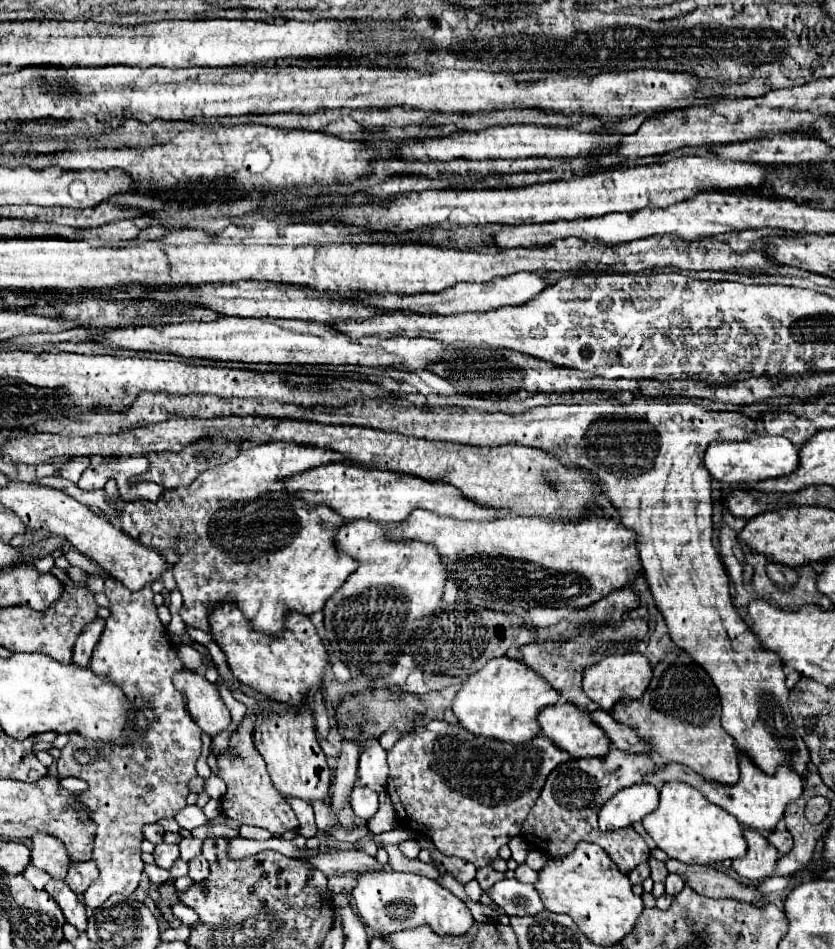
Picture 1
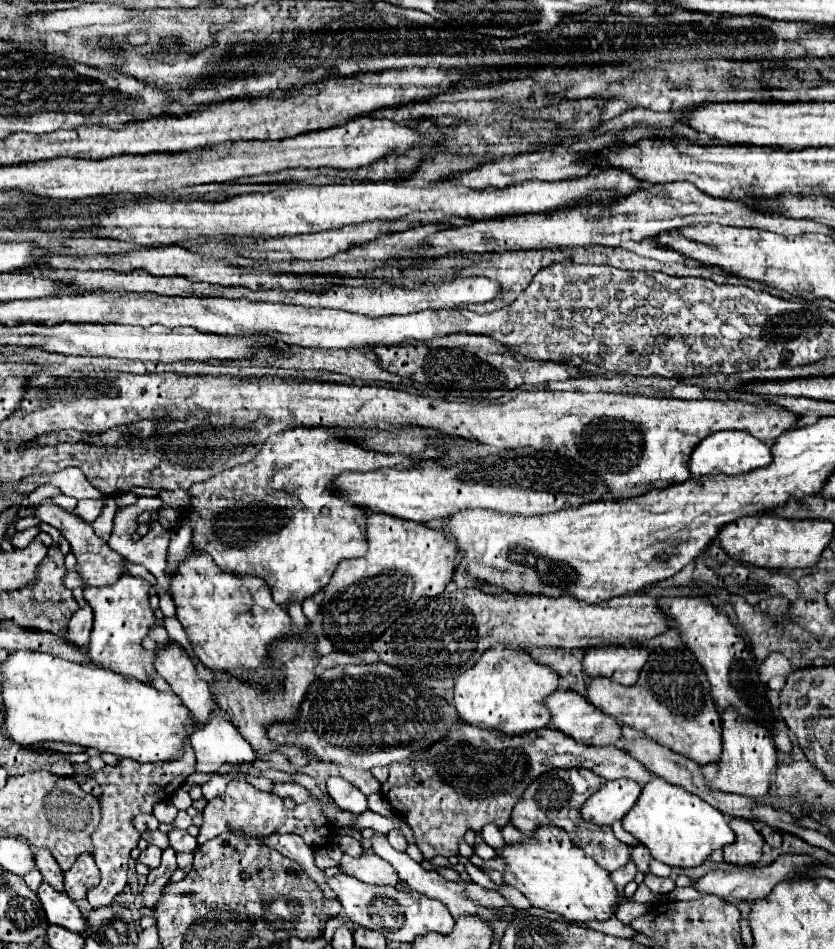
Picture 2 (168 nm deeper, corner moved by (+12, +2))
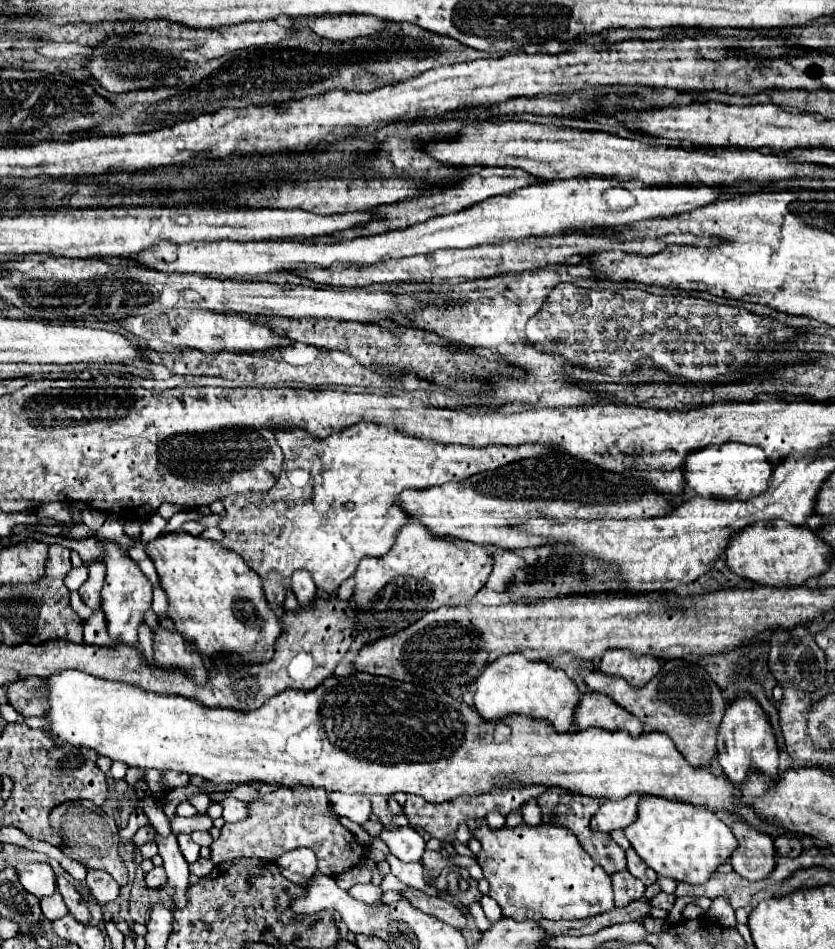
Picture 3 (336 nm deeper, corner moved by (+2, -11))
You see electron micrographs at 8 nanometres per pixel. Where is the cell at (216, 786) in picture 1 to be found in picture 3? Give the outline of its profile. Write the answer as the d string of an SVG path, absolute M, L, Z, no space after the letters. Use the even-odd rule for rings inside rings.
M227 797L221 801L221 807L223 807L223 819L229 821L229 823L235 823L235 821L241 821L245 815L247 815L247 803L245 801L239 801L235 797Z

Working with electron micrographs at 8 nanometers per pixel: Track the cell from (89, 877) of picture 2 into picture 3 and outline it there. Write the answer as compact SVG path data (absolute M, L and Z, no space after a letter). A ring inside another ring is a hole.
M89 871L85 883L97 905L107 905L119 897L119 883L107 871Z

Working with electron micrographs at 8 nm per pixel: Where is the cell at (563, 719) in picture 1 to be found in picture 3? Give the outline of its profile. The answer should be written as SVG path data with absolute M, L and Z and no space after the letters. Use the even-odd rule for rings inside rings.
M587 691L575 709L573 729L585 731L589 727L599 727L605 731L627 731L631 737L639 737L643 733L643 725L613 699Z

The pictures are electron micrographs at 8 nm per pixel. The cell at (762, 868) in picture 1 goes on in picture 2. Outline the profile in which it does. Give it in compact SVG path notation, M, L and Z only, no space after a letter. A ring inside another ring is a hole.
M731 818L729 826L737 834L735 842L729 844L723 850L725 862L737 864L737 866L753 866L761 860L761 848L763 848L763 836L761 832L743 818Z

